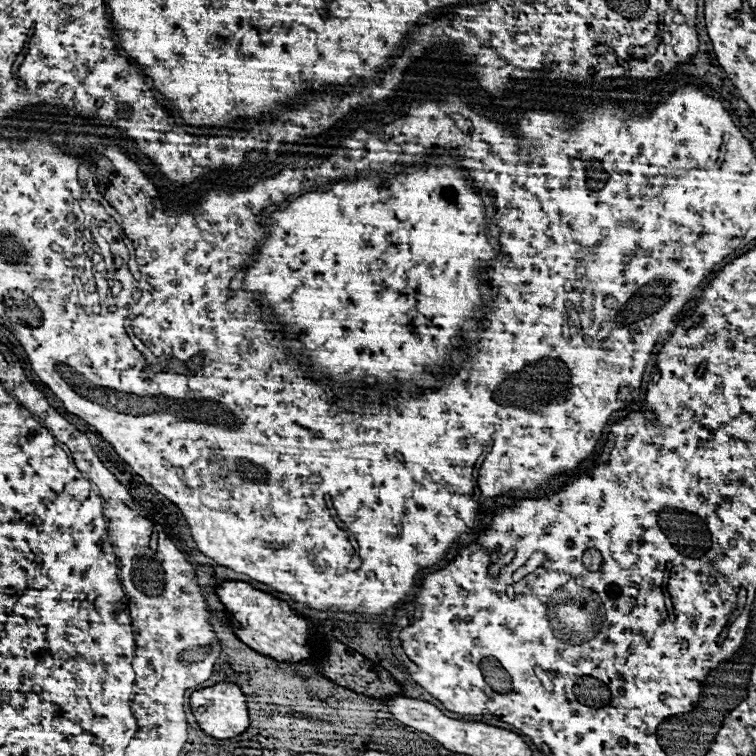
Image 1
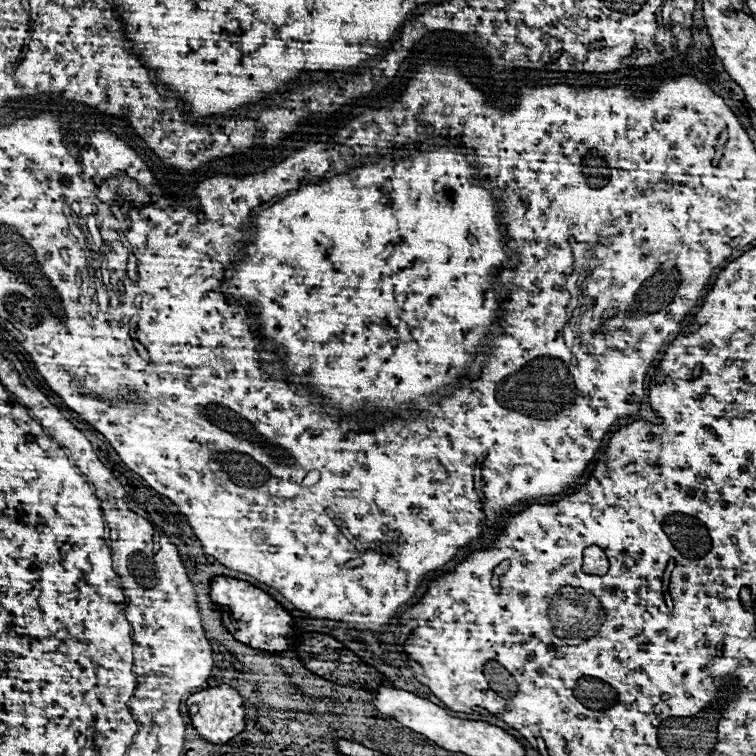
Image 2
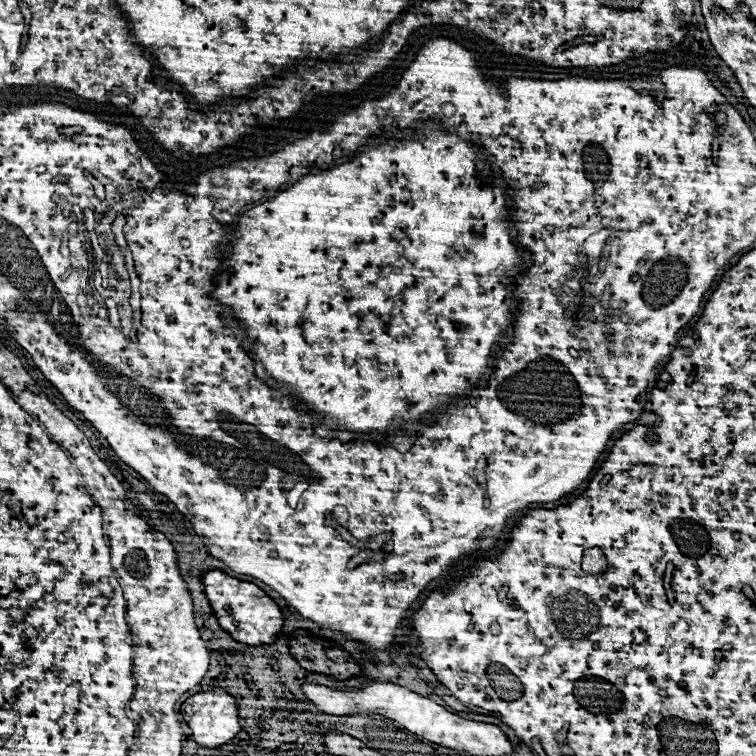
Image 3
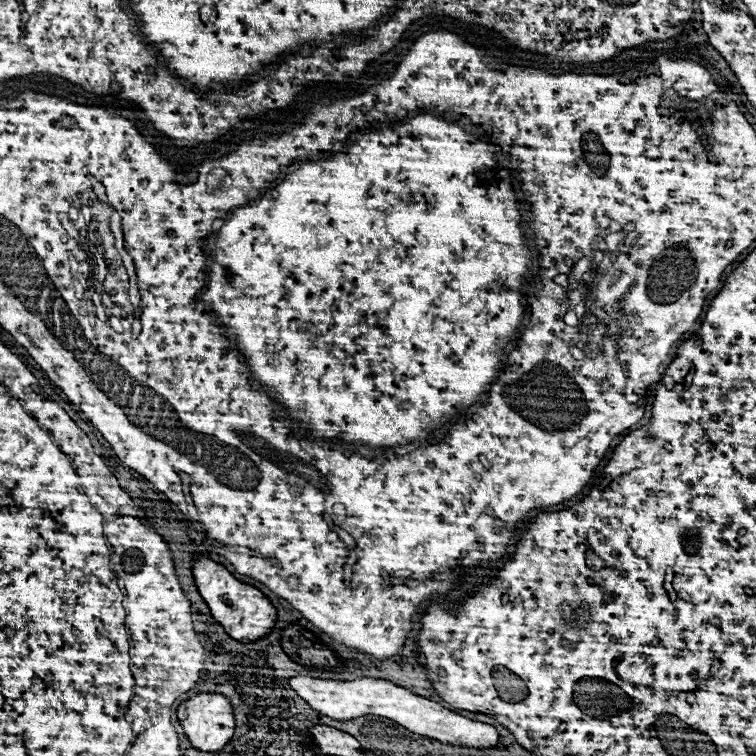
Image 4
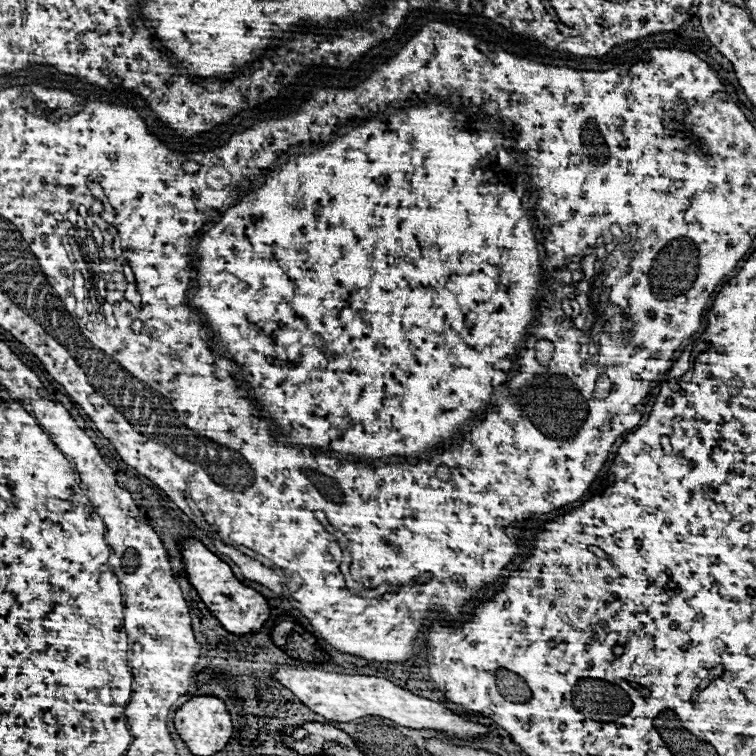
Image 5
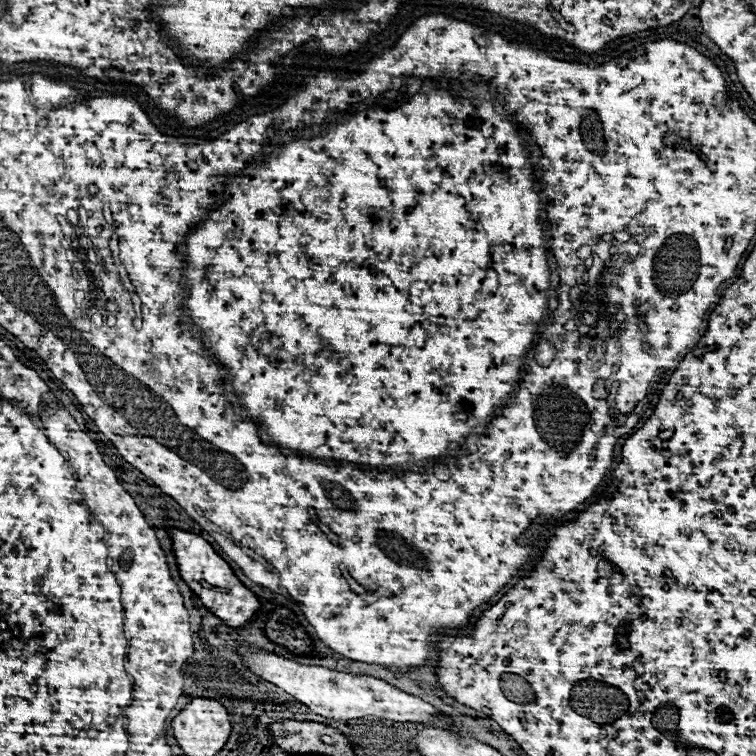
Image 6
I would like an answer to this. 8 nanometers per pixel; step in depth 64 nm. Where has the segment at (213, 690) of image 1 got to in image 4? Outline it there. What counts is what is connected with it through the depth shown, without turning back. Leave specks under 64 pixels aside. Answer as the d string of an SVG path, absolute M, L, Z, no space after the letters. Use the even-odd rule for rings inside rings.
M198 694L186 702L182 702L176 710L178 722L184 728L190 744L200 752L216 752L222 750L234 736L234 714L228 698L222 694Z

